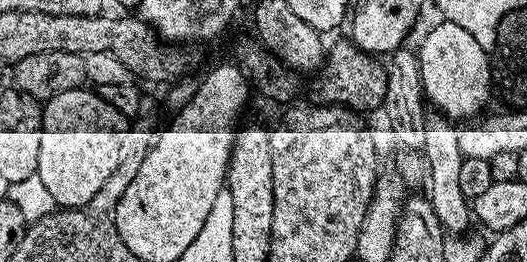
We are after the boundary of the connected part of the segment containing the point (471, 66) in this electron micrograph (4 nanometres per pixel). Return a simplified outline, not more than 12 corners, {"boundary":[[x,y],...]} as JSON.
{"boundary":[[444,20],[419,49],[424,97],[476,119],[495,86],[490,55]]}

